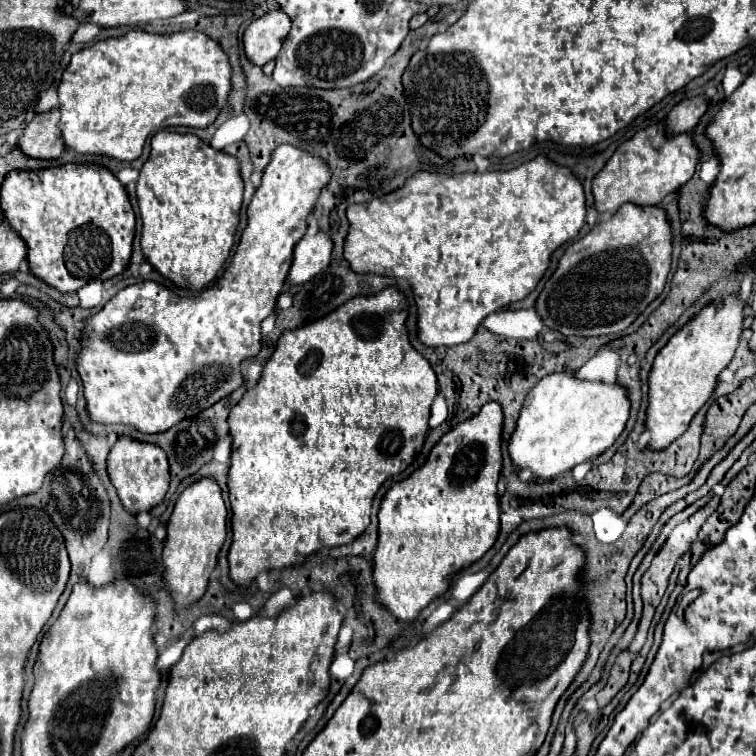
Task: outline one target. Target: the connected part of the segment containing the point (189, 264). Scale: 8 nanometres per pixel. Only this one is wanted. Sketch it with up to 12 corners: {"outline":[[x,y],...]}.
{"outline":[[158,131],[136,195],[142,251],[178,287],[224,267],[236,157]]}

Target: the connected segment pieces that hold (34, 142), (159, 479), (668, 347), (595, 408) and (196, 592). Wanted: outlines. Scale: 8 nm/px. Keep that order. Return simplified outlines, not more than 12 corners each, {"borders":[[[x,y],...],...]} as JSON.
{"borders":[[[60,111],[36,115],[18,147],[38,159],[56,159]],[[118,437],[108,475],[126,511],[150,511],[170,483],[160,445]],[[738,293],[656,355],[646,429],[664,449],[712,397],[740,343]],[[552,373],[528,393],[508,453],[556,479],[630,417],[620,383]],[[188,485],[166,525],[164,579],[184,607],[226,539],[220,485]]]}

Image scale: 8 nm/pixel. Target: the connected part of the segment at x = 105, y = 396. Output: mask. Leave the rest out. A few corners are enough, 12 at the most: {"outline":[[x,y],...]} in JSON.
{"outline":[[274,149],[222,277],[82,329],[96,423],[162,433],[242,385],[332,169]]}

